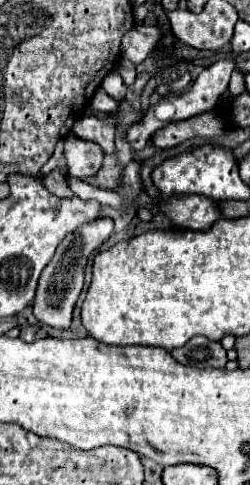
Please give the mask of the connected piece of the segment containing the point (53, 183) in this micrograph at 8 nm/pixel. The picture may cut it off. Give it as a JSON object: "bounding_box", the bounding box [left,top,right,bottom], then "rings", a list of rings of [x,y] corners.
{"bounding_box":[45,170,73,196],"rings":[[[59,170],[51,172],[49,176],[45,176],[45,186],[53,192],[53,194],[59,194],[59,196],[73,196],[69,186],[67,186],[67,180],[61,176]]]}

